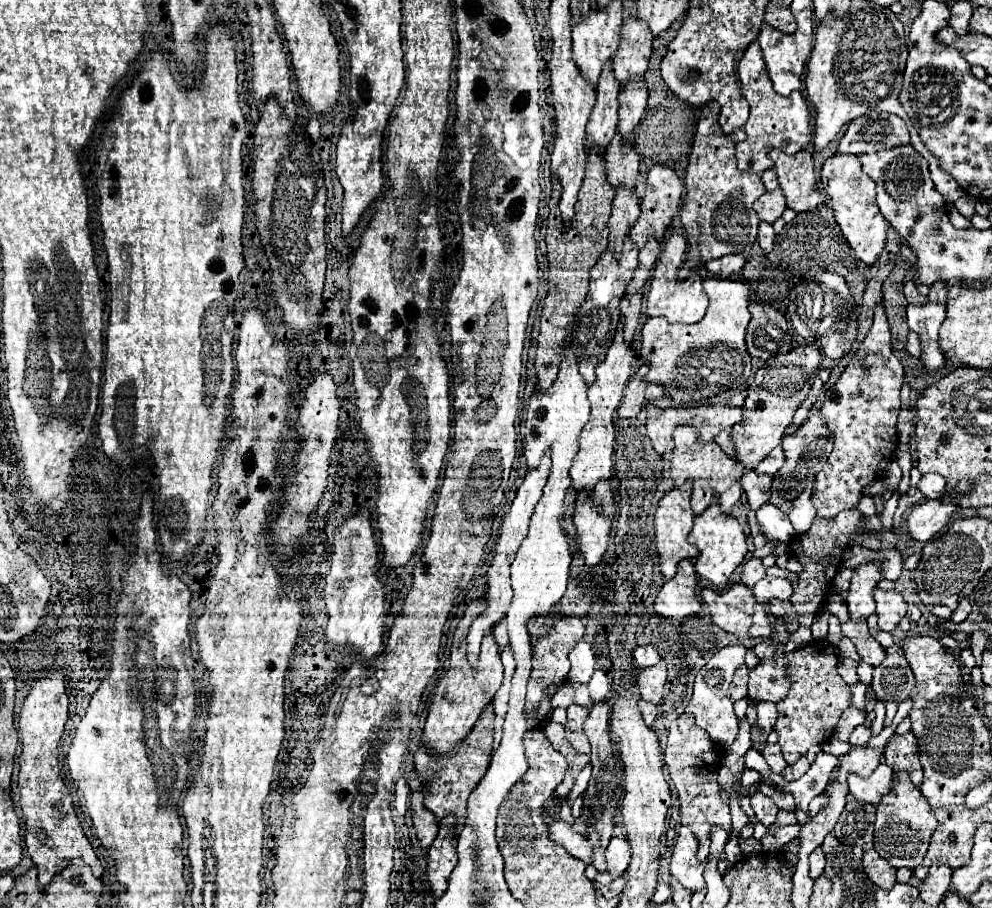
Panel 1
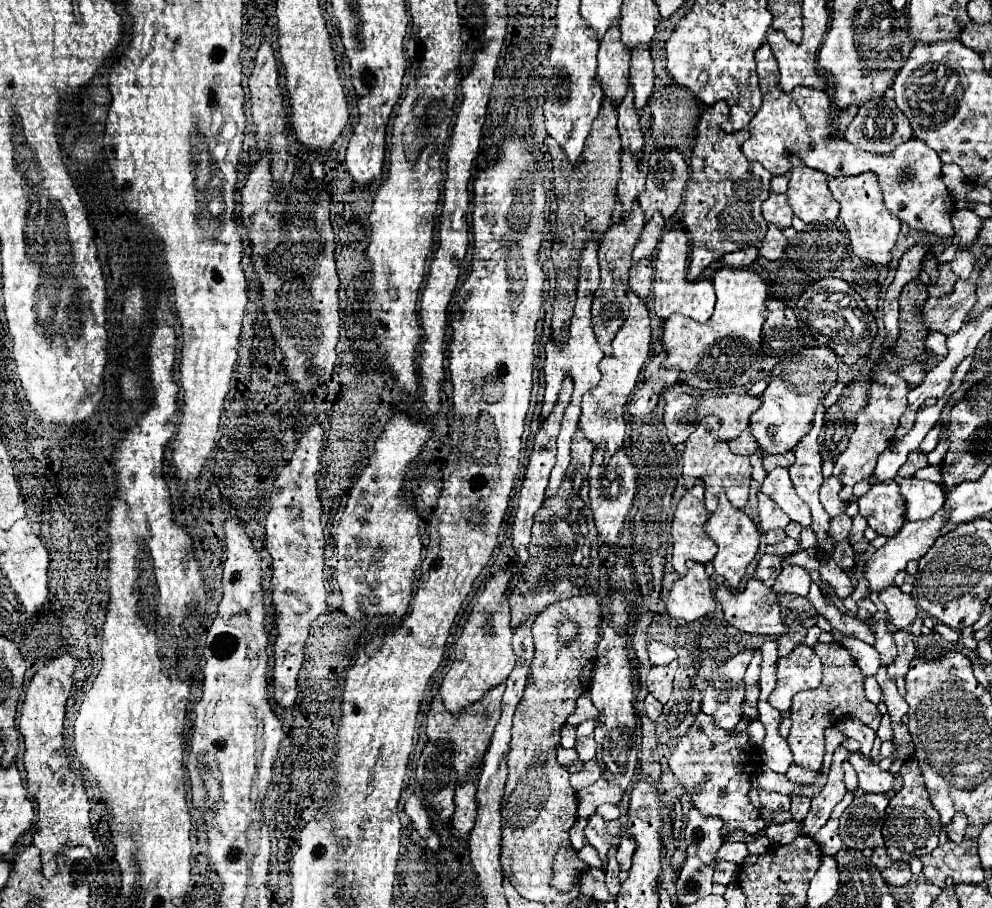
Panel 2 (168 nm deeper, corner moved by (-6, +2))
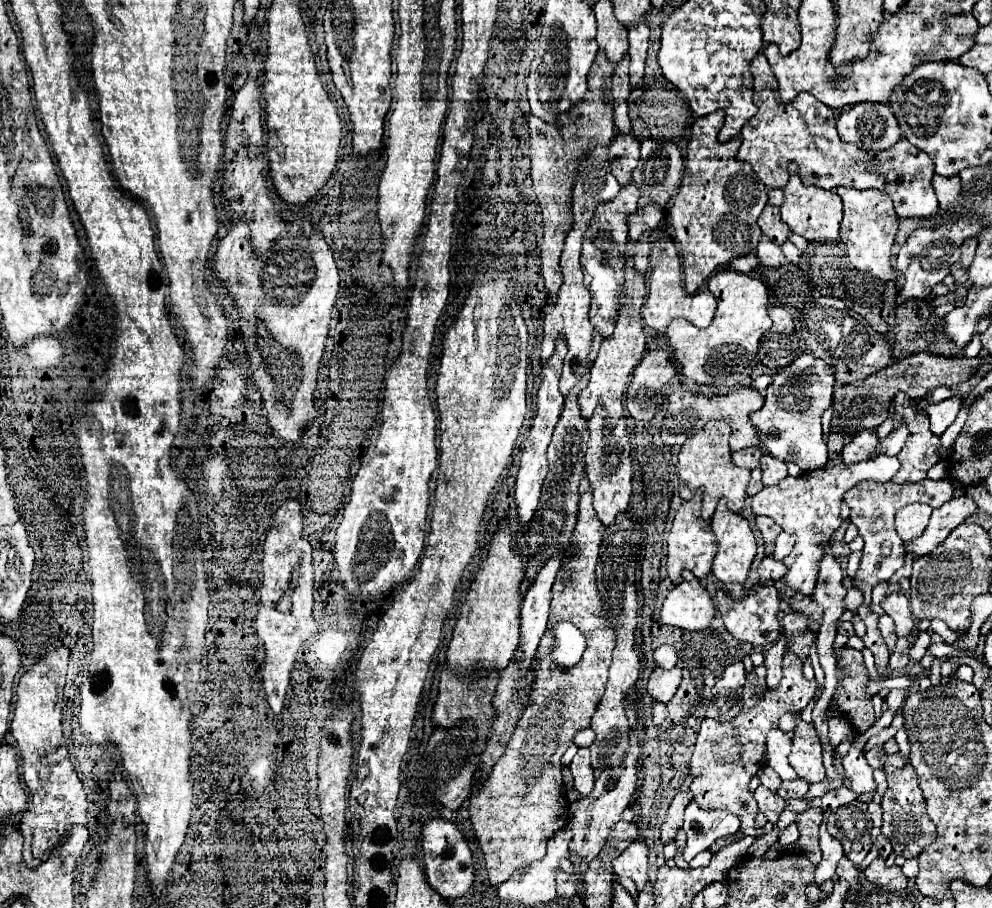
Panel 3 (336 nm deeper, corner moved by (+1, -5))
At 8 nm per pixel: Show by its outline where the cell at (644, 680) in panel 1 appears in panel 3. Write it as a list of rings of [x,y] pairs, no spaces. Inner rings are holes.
[[[654,668],[650,678],[648,678],[648,684],[646,684],[646,692],[656,700],[656,702],[664,702],[668,704],[678,688],[682,680],[682,674],[680,674],[680,668],[670,668],[670,670],[664,670],[664,668]]]

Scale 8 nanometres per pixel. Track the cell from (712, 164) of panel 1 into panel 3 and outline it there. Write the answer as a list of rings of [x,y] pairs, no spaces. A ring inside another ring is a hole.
[[[716,110],[694,122],[682,184],[678,194],[672,198],[670,208],[672,226],[682,248],[682,266],[686,276],[684,284],[690,294],[694,294],[718,266],[730,262],[732,258],[754,252],[762,236],[756,220],[764,210],[764,202],[768,200],[766,186],[756,178],[750,164],[736,158],[741,145],[739,137],[728,140],[726,144],[718,142],[722,124],[722,110]]]

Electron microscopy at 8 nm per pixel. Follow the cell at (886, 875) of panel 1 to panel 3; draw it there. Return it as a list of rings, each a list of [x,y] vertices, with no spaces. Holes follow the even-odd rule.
[[[880,856],[876,860],[872,860],[872,864],[864,870],[864,876],[872,884],[876,884],[878,888],[886,888],[890,892],[900,892],[908,884],[908,878],[904,876],[902,868],[900,866],[886,866]]]

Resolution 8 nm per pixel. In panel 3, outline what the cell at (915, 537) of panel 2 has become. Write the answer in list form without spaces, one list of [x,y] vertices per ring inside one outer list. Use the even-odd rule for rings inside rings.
[[[968,494],[956,496],[950,502],[946,502],[944,506],[936,508],[930,516],[928,526],[924,528],[922,536],[918,536],[916,540],[910,542],[902,542],[904,552],[912,552],[916,556],[924,556],[928,552],[932,552],[940,542],[946,540],[946,536],[958,526],[962,524],[968,516],[972,516],[976,512],[976,504]]]

